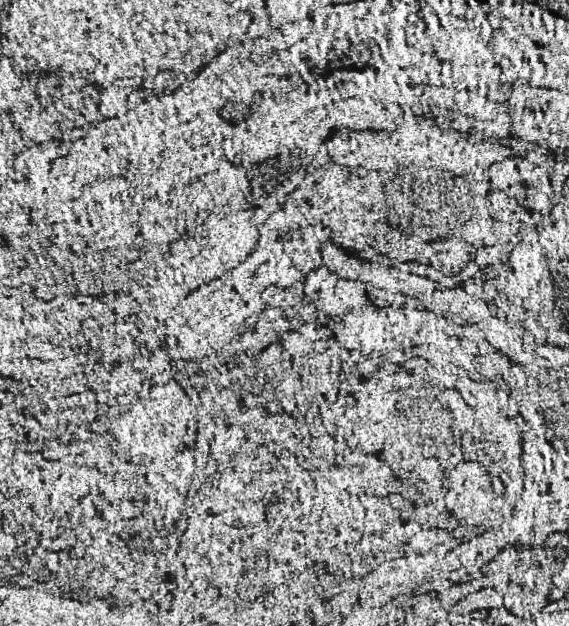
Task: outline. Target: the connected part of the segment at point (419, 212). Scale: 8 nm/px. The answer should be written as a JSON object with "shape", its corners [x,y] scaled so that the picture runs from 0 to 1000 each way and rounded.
{"shape":[[[747,192],[710,195],[689,211],[640,204],[591,204],[576,211],[548,252],[538,291],[478,339],[475,351],[457,367],[446,403],[394,441],[334,466],[320,486],[288,508],[274,550],[260,569],[246,575],[243,594],[264,610],[295,610],[320,578],[341,578],[362,565],[383,565],[404,543],[411,518],[457,486],[464,454],[489,450],[513,457],[527,441],[538,441],[538,435],[545,435],[545,428],[562,415],[559,390],[569,380],[594,383],[594,390],[608,390],[608,396],[622,396],[626,403],[645,403],[649,409],[664,406],[689,412],[691,403],[699,401],[703,414],[738,419],[759,428],[770,428],[773,422],[791,425],[798,419],[822,419],[840,396],[875,383],[872,355],[851,326],[858,300],[851,272],[861,256],[865,246],[858,236],[796,217]]]}

